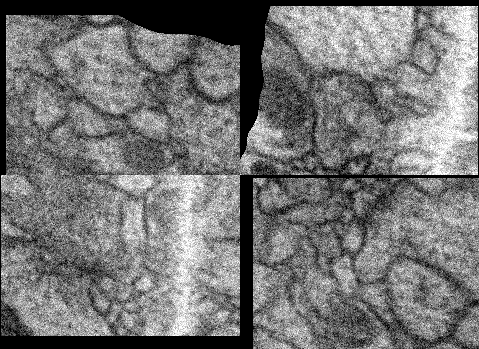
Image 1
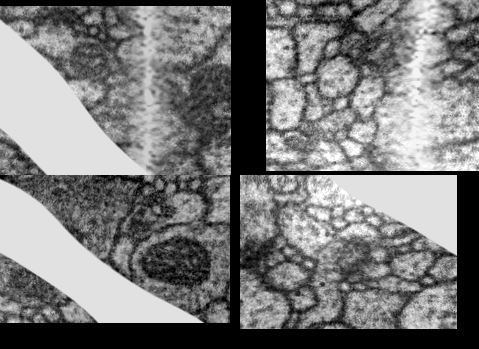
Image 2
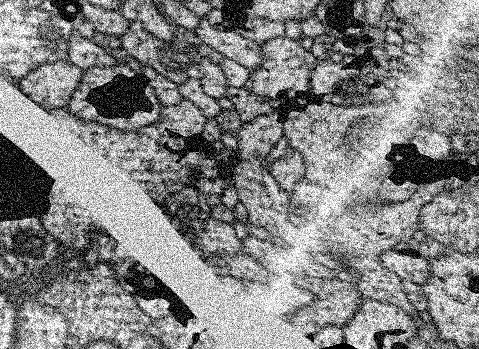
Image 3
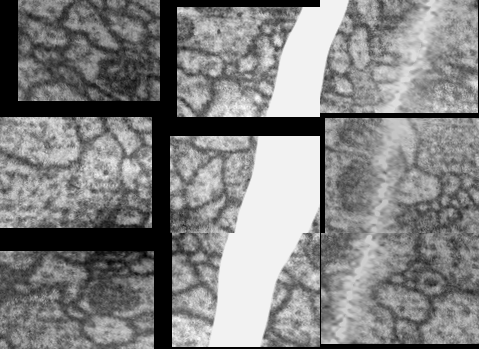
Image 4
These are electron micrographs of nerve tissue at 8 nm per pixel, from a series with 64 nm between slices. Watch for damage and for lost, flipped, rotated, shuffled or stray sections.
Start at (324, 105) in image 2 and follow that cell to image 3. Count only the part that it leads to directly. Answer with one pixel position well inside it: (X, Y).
(246, 104)

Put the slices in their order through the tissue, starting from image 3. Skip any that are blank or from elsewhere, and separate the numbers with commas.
3, 4, 1, 2

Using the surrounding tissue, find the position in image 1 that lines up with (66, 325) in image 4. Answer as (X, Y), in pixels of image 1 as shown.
(189, 137)

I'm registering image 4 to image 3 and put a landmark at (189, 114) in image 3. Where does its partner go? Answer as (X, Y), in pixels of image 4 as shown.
(106, 149)

